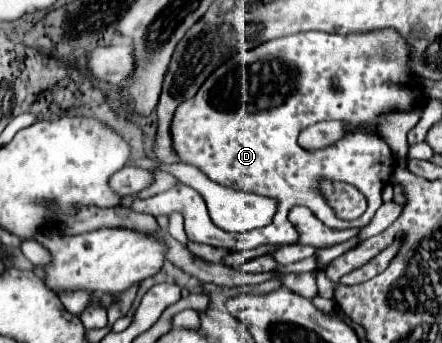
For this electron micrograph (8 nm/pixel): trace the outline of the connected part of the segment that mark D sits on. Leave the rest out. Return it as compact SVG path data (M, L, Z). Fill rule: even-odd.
M378 30L378 32L354 34L354 36L302 32L302 34L292 34L286 38L264 42L258 48L252 48L246 52L238 52L236 56L226 60L220 68L216 68L212 76L208 76L208 80L200 86L200 90L196 92L196 96L192 96L192 100L176 108L170 124L172 148L174 148L174 154L180 158L180 162L196 166L212 182L218 182L220 186L276 198L278 208L272 222L252 232L242 232L242 234L224 232L210 220L204 198L194 188L182 182L176 182L172 188L152 198L134 200L130 208L136 208L136 212L148 212L150 216L156 216L156 218L178 212L184 216L184 230L190 242L200 242L200 244L226 248L226 250L252 250L262 244L296 242L298 234L292 222L288 220L288 212L292 206L298 206L298 204L308 206L318 220L322 220L328 228L334 228L334 230L366 226L376 214L378 206L382 204L382 196L380 196L382 188L390 180L396 168L394 154L388 148L388 144L380 136L368 132L366 126L368 122L376 120L380 114L388 110L410 108L420 98L420 86L412 80L408 60L410 60L410 48L404 44L404 40L396 30ZM322 120L348 120L354 124L354 130L346 138L342 138L336 144L336 148L324 148L316 152L308 152L300 148L298 134L304 128ZM320 178L354 184L358 190L362 190L362 194L368 200L366 212L360 218L350 222L336 218L334 210L326 204L324 196L318 190Z

